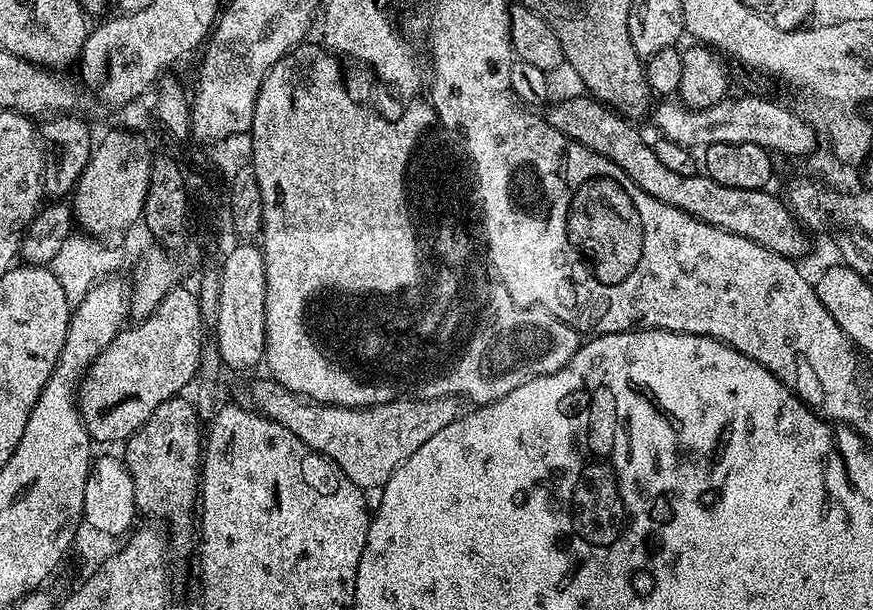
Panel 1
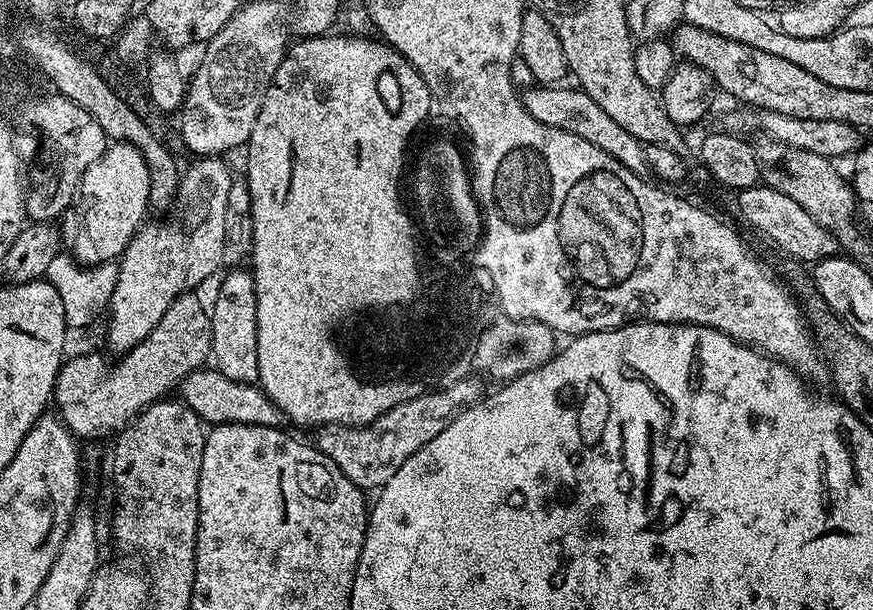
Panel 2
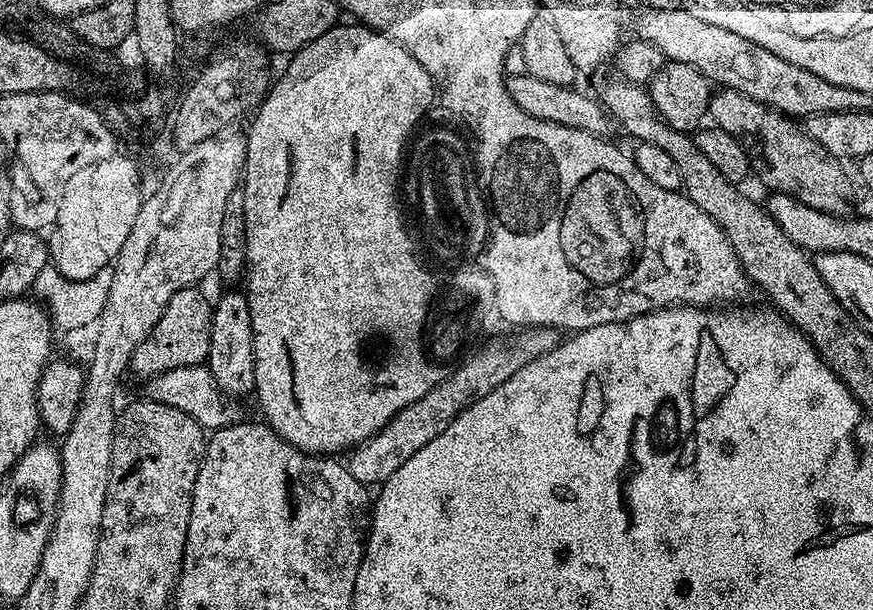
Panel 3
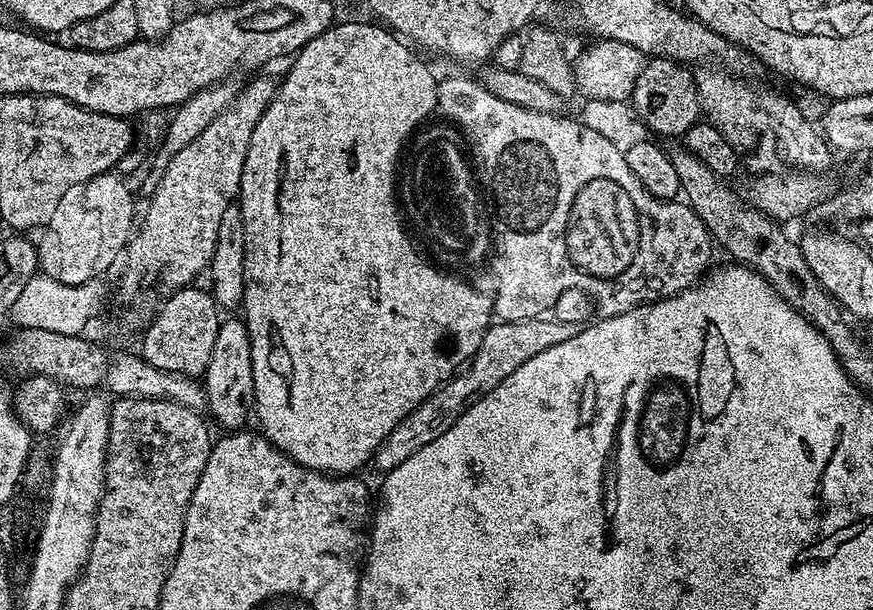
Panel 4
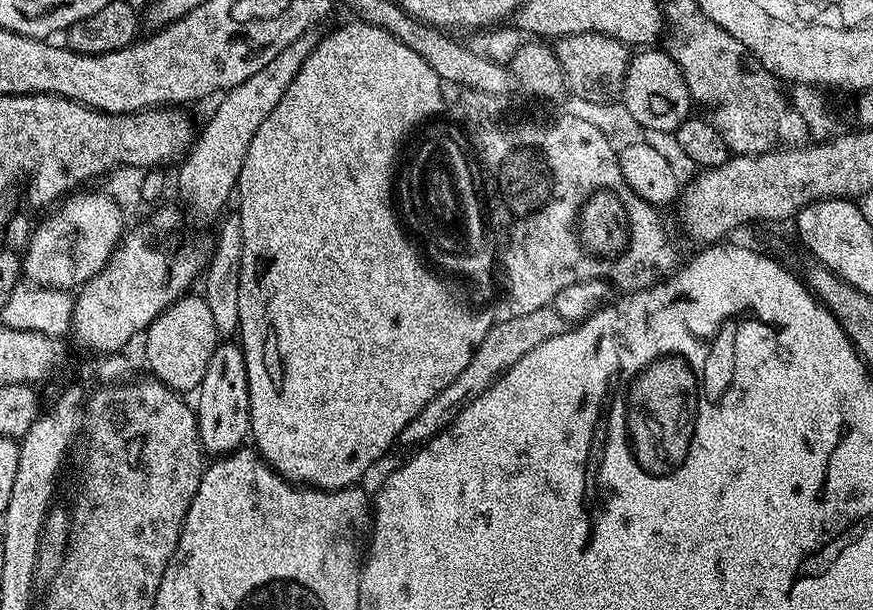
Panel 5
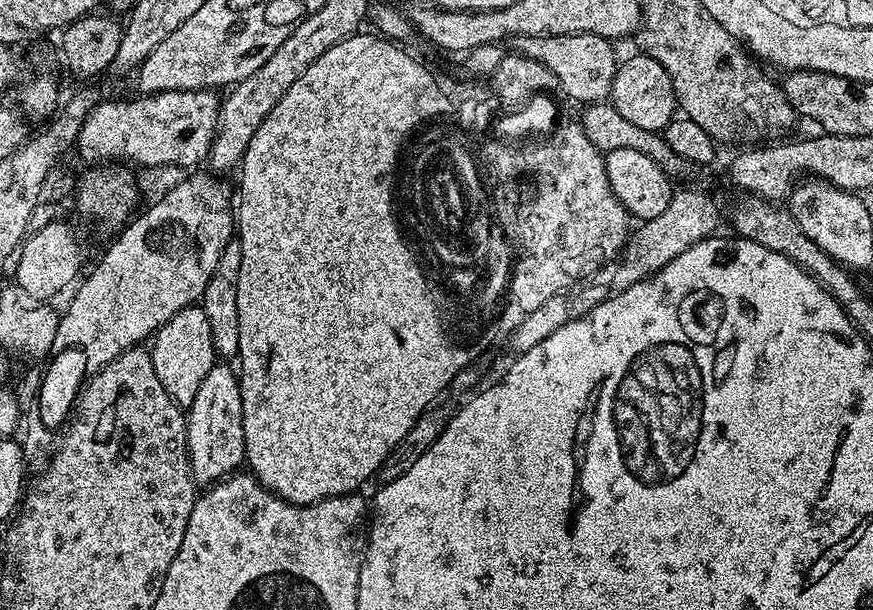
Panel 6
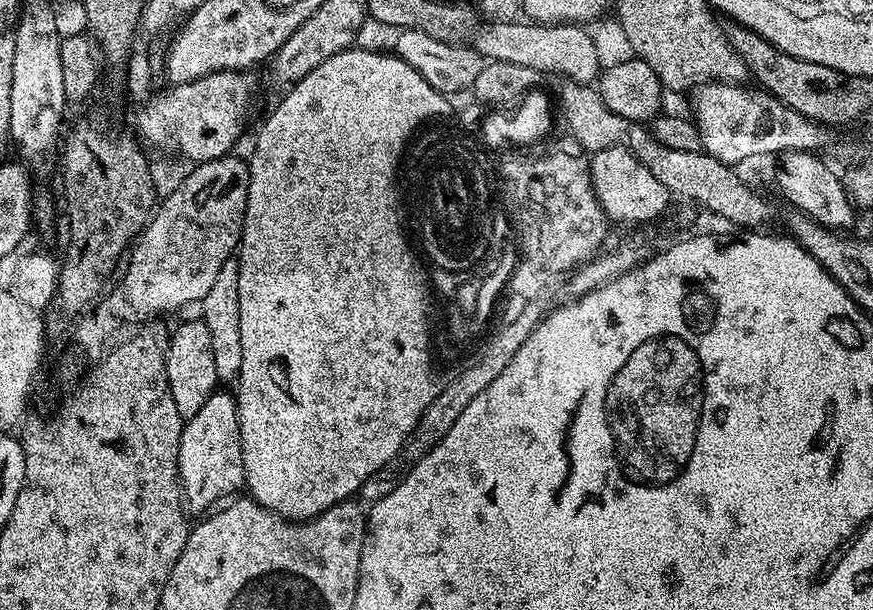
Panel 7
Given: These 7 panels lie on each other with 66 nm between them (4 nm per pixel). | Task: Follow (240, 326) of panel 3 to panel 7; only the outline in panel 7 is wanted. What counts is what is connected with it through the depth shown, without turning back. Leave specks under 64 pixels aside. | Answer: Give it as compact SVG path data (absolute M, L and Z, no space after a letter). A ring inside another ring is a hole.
M231 391L213 392L210 398L206 398L202 410L186 421L178 446L178 474L182 500L189 513L207 513L225 498L239 493L236 492L239 488L241 491L245 487L238 410L236 397Z

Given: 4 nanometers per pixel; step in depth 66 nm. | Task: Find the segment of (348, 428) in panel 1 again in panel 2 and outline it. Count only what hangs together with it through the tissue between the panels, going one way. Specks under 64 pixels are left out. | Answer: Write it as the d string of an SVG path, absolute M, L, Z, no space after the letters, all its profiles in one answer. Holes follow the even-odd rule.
M205 366L196 368L185 380L178 385L179 399L194 414L198 414L205 425L215 426L218 424L257 424L258 426L270 426L279 428L282 424L282 413L265 394L263 388L256 384L243 384L237 380L226 378L215 367ZM469 375L464 380L454 382L445 388L438 388L435 392L427 392L421 396L410 398L394 410L386 410L373 424L358 424L355 426L324 426L314 437L314 443L320 451L325 452L361 490L379 490L384 487L394 474L398 474L398 466L410 458L410 454L418 454L426 442L438 438L458 414L472 408L485 395L483 388L475 375Z

